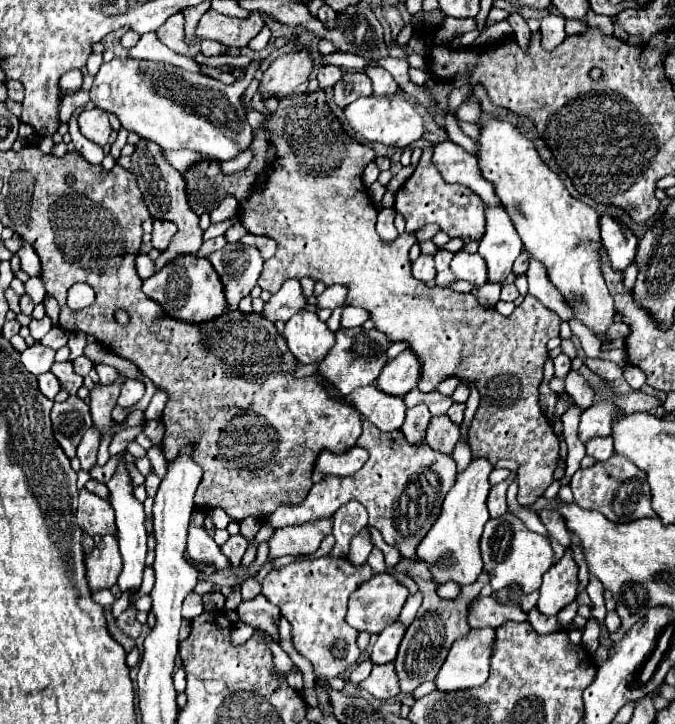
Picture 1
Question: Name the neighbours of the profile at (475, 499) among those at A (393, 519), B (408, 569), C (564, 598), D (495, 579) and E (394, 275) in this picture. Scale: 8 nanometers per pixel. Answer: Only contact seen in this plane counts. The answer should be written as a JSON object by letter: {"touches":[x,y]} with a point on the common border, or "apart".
{"A":{"touches":[438,515]},"B":{"touches":[428,565]},"C":"apart","D":{"touches":[479,545]},"E":{"touches":[486,458]}}

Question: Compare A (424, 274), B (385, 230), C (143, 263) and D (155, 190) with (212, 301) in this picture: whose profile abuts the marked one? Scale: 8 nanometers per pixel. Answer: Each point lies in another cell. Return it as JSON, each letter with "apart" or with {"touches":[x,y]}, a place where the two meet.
{"A":"apart","B":"apart","C":{"touches":[149,276]},"D":{"touches":[174,259]}}

